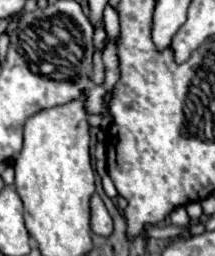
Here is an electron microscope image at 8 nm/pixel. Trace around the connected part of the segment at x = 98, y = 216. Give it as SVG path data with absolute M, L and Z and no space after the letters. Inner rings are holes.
M99 194L91 196L91 230L99 236L109 236L113 232L113 220Z

